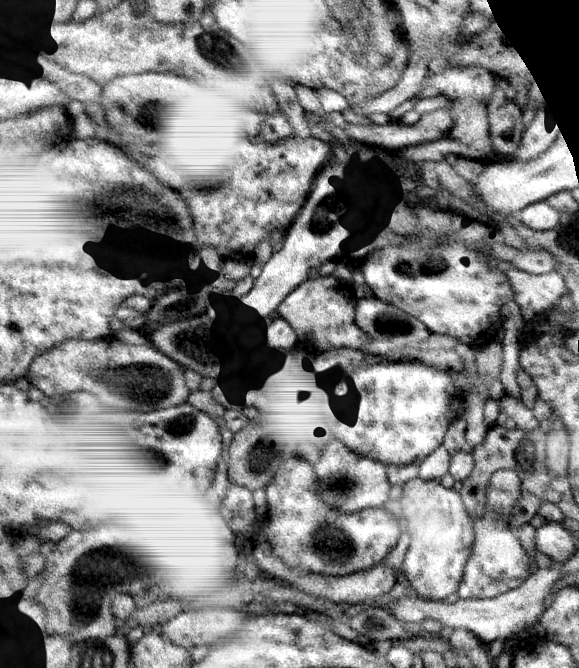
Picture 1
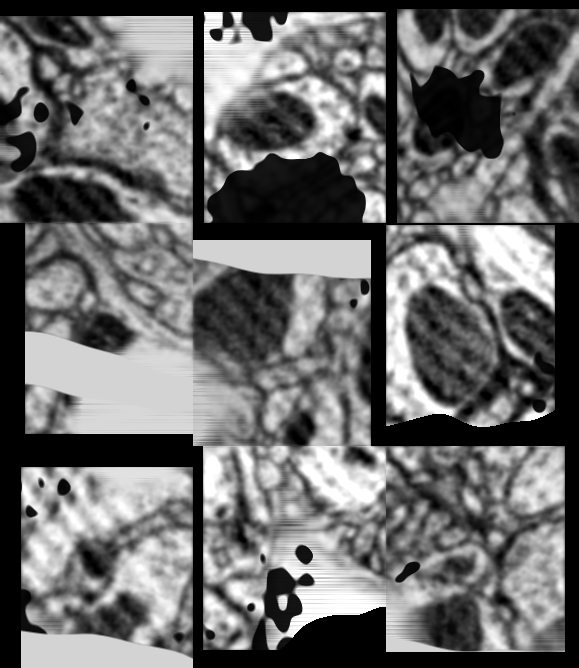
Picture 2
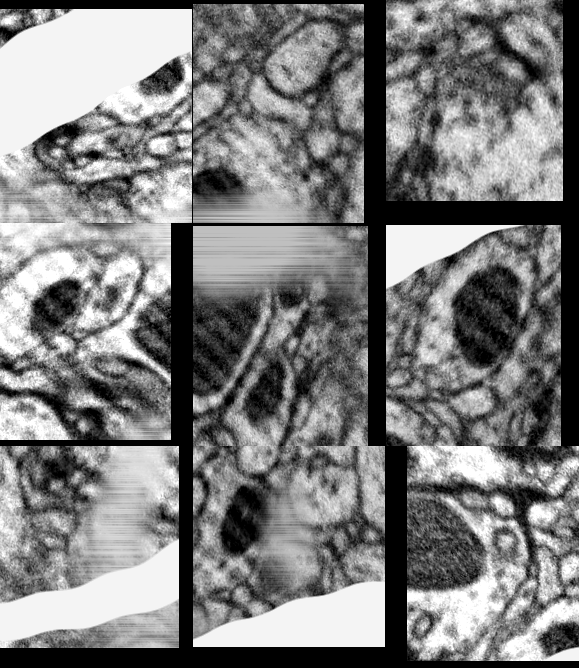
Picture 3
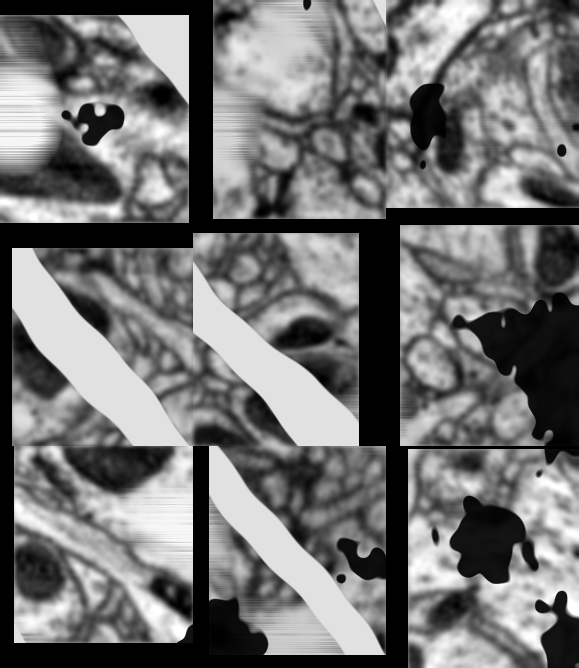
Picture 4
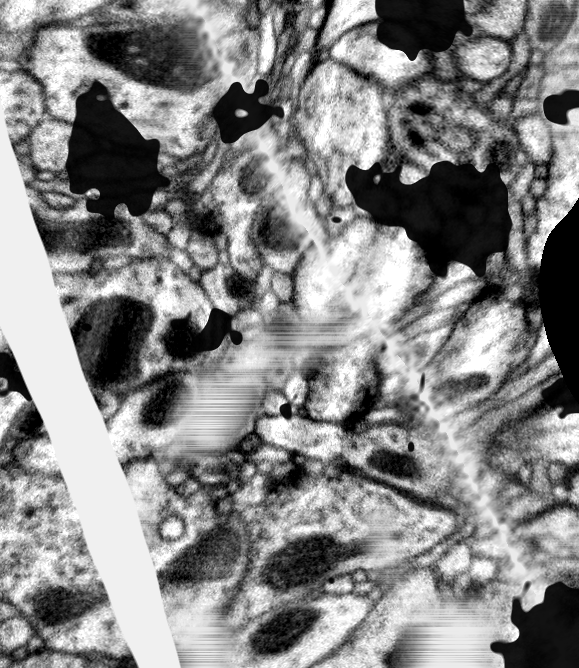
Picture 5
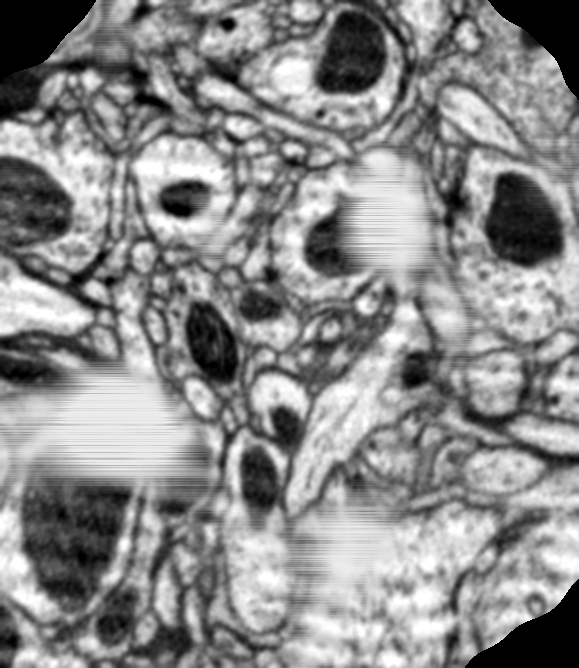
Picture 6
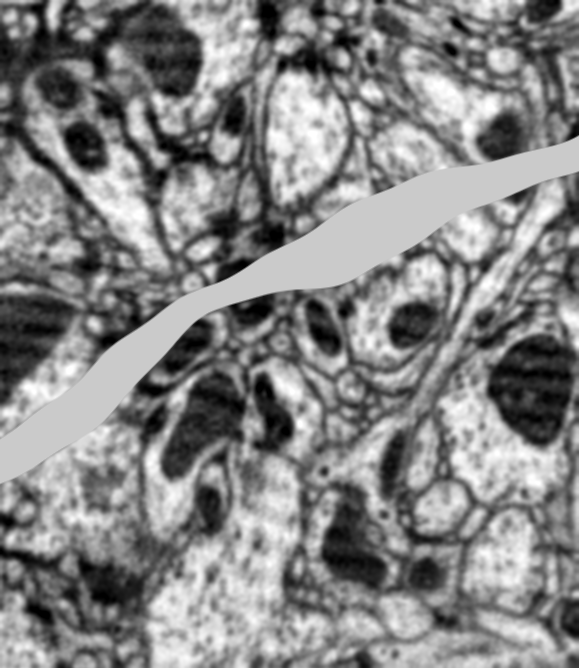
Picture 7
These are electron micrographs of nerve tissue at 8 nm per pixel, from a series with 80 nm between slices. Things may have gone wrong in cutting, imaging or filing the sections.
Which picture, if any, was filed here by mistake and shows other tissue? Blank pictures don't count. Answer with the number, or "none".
none

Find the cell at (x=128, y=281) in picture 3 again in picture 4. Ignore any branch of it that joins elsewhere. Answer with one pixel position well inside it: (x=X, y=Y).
(x=533, y=159)

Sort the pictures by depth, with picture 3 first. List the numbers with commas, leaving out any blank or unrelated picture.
3, 6, 2, 4, 7, 1, 5

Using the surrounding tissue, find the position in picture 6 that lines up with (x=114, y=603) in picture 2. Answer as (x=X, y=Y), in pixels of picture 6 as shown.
(x=269, y=527)

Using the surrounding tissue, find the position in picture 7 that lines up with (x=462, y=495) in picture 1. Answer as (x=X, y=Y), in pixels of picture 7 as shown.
(x=407, y=111)

